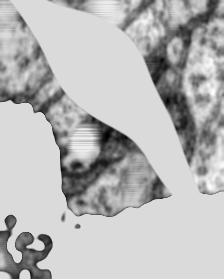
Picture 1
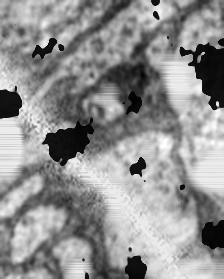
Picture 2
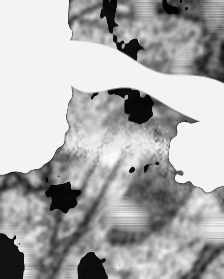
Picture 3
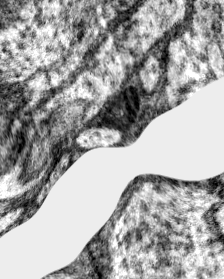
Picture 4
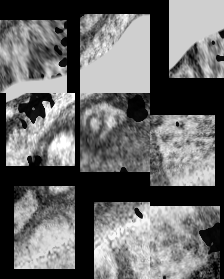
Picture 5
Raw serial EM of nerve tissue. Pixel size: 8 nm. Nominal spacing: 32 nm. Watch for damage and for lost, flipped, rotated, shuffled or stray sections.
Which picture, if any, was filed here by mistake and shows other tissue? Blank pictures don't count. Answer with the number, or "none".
3

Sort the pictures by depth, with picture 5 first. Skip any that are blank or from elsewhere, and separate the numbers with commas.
5, 2, 1, 4

